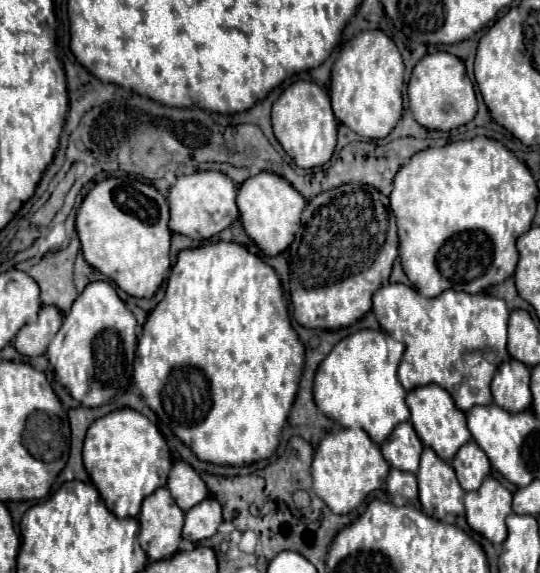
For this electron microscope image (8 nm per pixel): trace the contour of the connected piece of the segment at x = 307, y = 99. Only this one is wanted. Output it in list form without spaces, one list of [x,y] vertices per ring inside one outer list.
[[[313,81],[291,83],[273,103],[273,133],[285,153],[299,167],[317,167],[331,159],[337,145],[337,119],[331,111],[329,95]]]

